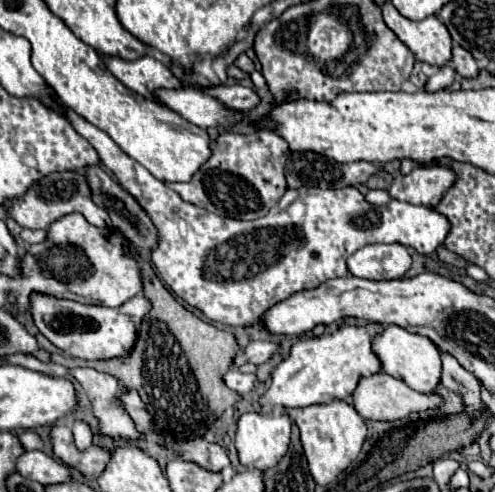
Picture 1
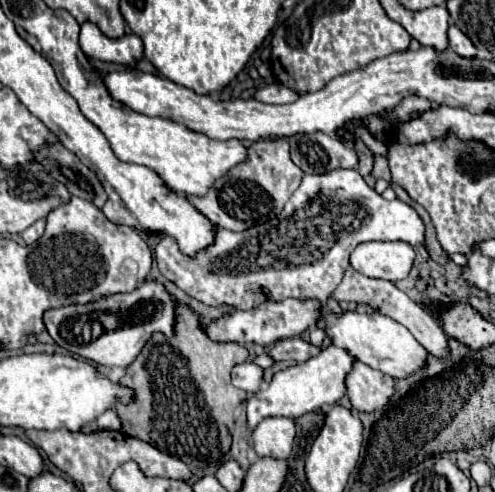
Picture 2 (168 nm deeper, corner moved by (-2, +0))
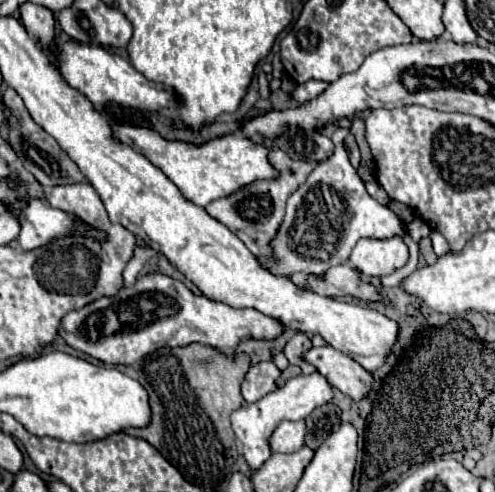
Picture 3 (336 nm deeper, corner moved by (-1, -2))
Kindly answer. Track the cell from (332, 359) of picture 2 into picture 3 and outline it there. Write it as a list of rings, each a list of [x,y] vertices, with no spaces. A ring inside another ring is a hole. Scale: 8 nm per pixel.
[[[312,373],[312,375],[294,377],[282,389],[276,389],[274,393],[266,395],[258,403],[244,405],[242,409],[234,411],[232,413],[232,429],[234,429],[237,443],[241,445],[241,455],[246,459],[246,463],[250,465],[250,469],[256,471],[272,455],[270,435],[274,433],[274,427],[278,427],[278,423],[282,419],[300,421],[300,419],[308,417],[316,407],[320,407],[324,403],[330,403],[330,401],[332,401],[330,383],[320,373]]]

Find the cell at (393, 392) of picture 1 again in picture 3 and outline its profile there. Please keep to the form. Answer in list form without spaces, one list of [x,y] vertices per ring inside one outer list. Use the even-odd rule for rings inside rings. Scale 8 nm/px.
[[[310,347],[302,353],[302,359],[316,367],[316,371],[326,377],[326,381],[350,395],[354,401],[360,401],[372,389],[372,375],[360,367],[348,355],[336,351],[334,347]]]

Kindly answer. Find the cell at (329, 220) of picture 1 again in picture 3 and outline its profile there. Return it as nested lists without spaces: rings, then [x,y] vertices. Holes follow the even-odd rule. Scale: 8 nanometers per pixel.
[[[341,127],[334,132],[331,137],[335,145],[334,155],[320,163],[310,173],[306,183],[298,187],[296,193],[288,199],[284,223],[276,239],[272,241],[274,259],[270,261],[266,257],[258,257],[268,271],[272,271],[274,275],[290,277],[302,289],[306,289],[306,277],[310,273],[322,275],[332,265],[348,263],[354,245],[362,237],[386,239],[410,231],[412,239],[420,241],[430,233],[430,227],[420,219],[414,219],[410,227],[402,227],[402,221],[396,217],[396,213],[392,213],[386,205],[380,205],[368,195],[344,149],[343,140],[349,133],[348,129]]]

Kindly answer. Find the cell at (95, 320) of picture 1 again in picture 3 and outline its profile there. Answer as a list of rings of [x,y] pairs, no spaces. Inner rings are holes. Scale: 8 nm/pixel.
[[[162,273],[144,275],[132,287],[122,287],[122,291],[118,291],[118,295],[114,297],[102,297],[82,309],[70,311],[60,323],[60,335],[70,347],[102,363],[112,363],[112,365],[130,365],[160,347],[186,347],[190,343],[202,343],[222,351],[228,347],[234,349],[244,339],[274,339],[282,331],[284,331],[282,323],[262,315],[260,311],[234,309],[226,303],[206,299],[204,295],[194,295],[182,281],[176,281]]]

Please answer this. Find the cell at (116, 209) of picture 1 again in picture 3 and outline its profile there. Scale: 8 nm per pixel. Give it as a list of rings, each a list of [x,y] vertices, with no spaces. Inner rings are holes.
[[[8,87],[4,91],[2,101],[10,109],[10,117],[8,117],[8,143],[12,145],[12,149],[20,157],[22,165],[38,179],[38,183],[42,183],[44,187],[54,187],[54,185],[68,185],[68,183],[86,181],[84,175],[80,173],[78,165],[60,149],[56,139],[50,137],[38,123],[34,123],[34,119],[30,117],[30,113],[26,111],[26,107],[20,101],[20,95],[12,87]]]

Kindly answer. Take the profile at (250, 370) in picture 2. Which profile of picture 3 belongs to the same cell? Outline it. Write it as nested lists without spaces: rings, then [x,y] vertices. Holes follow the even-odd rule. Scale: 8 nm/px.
[[[262,361],[252,365],[242,383],[242,395],[246,403],[256,403],[270,391],[276,391],[278,377],[280,377],[280,369],[272,361]]]

